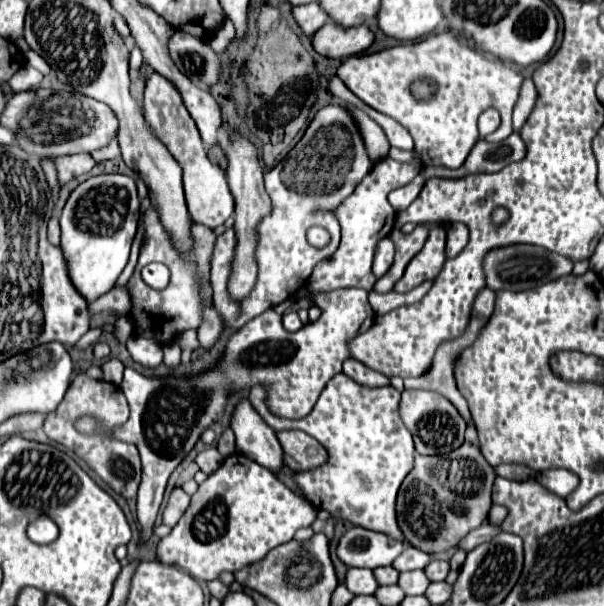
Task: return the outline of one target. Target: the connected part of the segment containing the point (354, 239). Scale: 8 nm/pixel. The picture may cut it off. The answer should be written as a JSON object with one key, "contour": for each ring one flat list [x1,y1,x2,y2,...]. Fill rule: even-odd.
{"contour":[[391,157,381,159,379,163,373,165,373,171,357,185,357,189,337,207,335,215,341,223,341,245,333,253,333,257,321,261,313,275,307,281,307,289,313,293,319,291,335,291,335,289,345,289,345,287,361,287,361,289,373,289,375,277,371,273,373,265,373,253,375,245,379,239,387,237,395,225,395,209,389,205,387,195,397,189,407,185,419,171,409,165,409,163,399,163,393,161]]}

